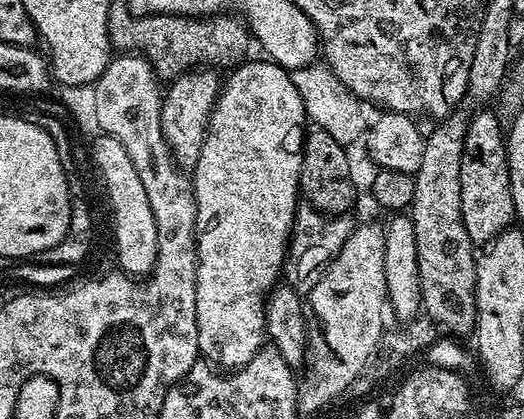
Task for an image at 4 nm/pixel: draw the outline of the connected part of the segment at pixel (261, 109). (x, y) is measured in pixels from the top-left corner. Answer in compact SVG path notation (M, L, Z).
M244 61L230 72L228 79L222 80L219 96L215 98L215 108L207 123L205 141L201 145L201 157L191 179L191 192L195 195L195 252L197 253L197 341L199 354L204 360L223 369L244 367L261 350L265 343L266 317L265 304L273 288L280 282L279 274L285 271L289 258L291 232L295 230L295 213L301 206L300 182L305 126L308 122L306 109L286 67L270 61L251 63Z

